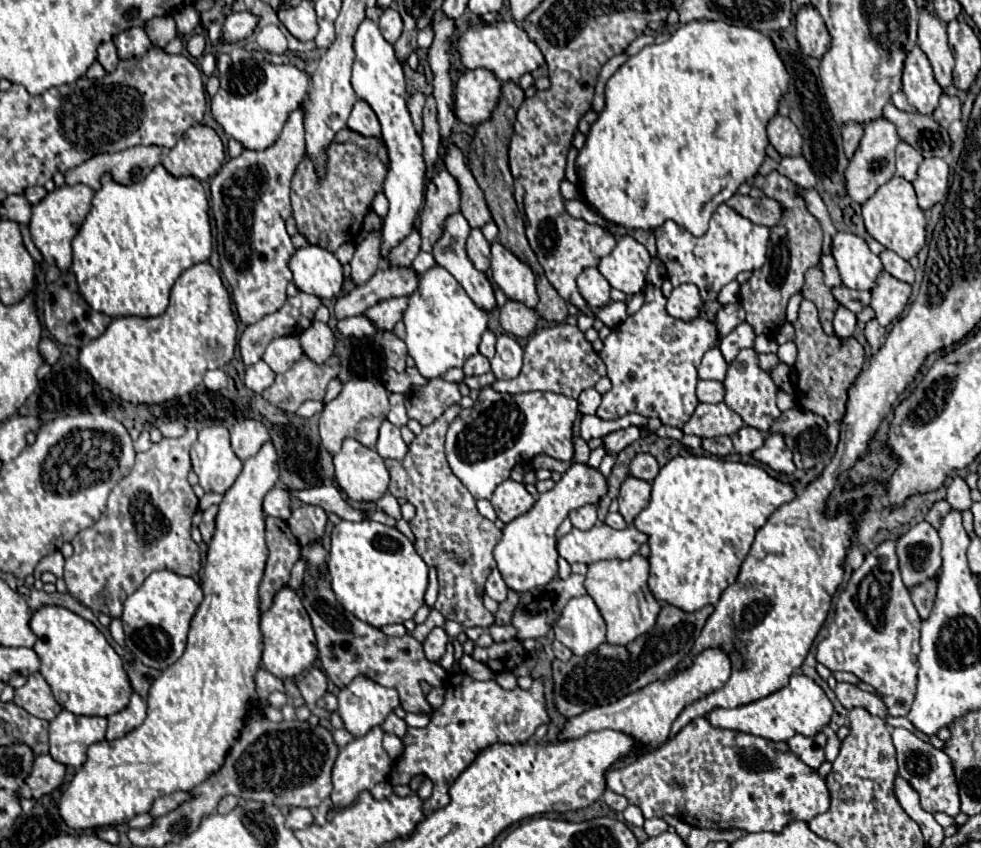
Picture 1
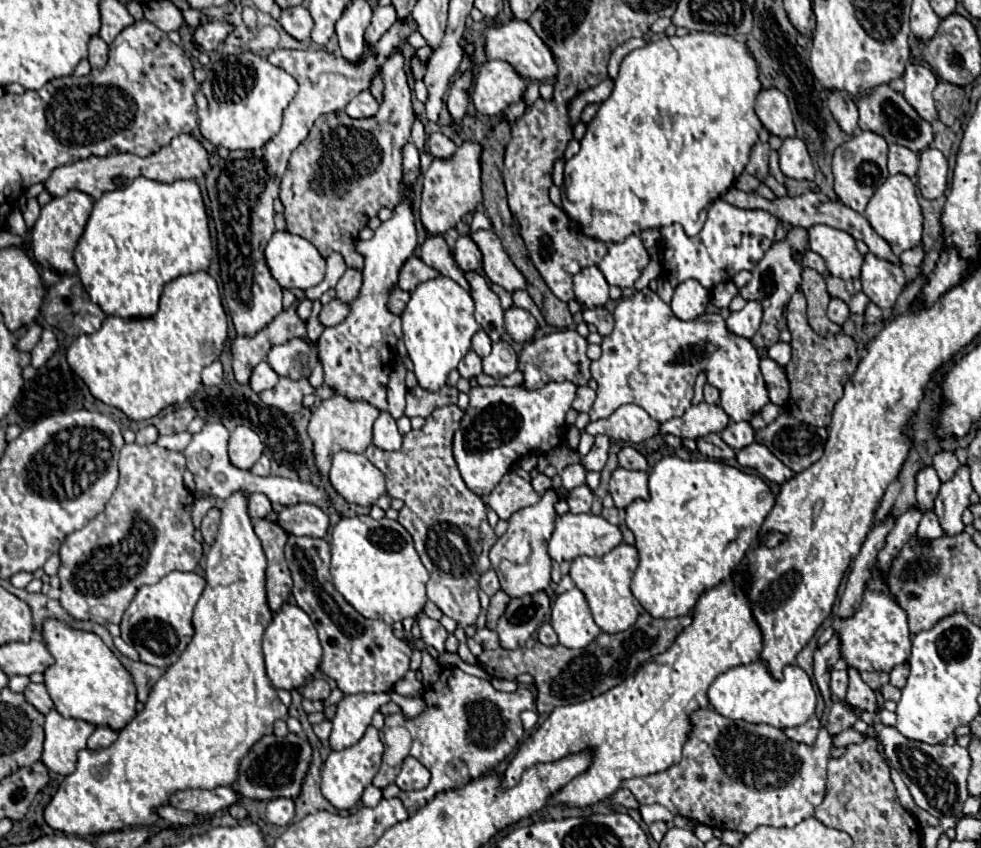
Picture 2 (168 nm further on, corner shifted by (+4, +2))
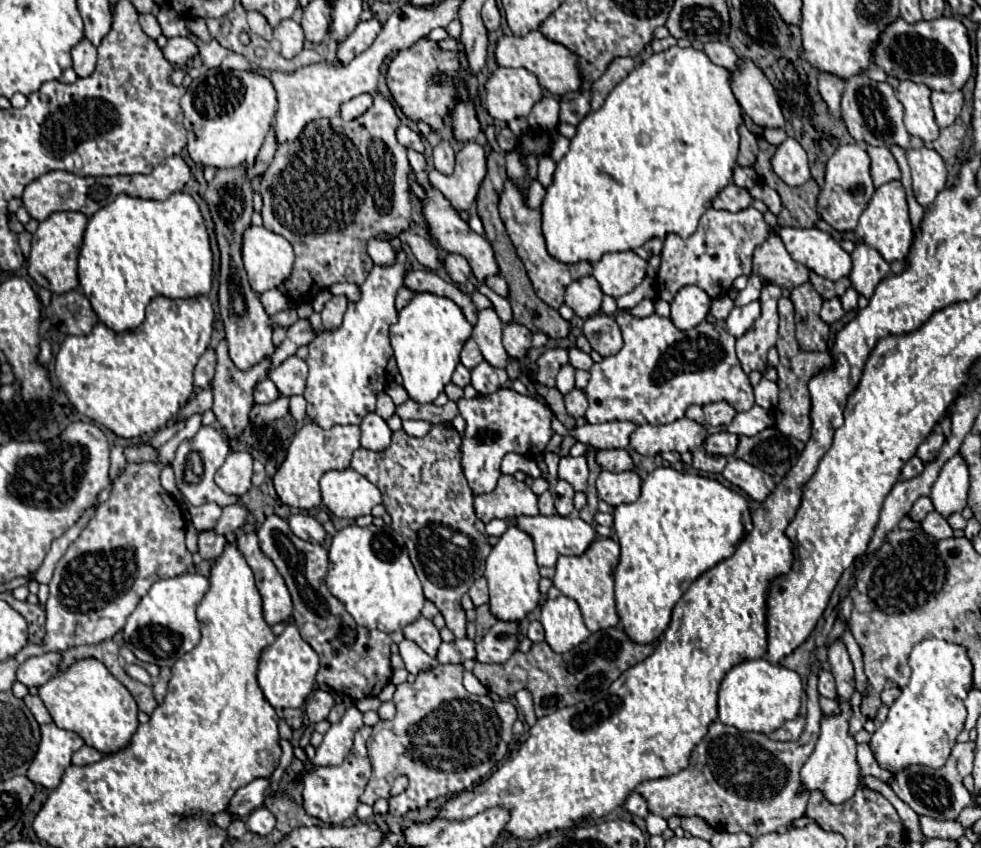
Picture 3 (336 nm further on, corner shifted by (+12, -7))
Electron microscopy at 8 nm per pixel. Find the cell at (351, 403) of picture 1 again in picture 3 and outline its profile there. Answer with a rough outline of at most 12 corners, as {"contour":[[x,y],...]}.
{"contour":[[304,424],[274,488],[288,506],[322,504],[320,476],[348,468],[358,426]]}

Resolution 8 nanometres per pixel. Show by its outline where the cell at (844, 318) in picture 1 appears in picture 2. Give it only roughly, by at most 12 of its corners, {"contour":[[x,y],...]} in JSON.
{"contour":[[838,297],[830,299],[828,319],[842,325],[850,311]]}

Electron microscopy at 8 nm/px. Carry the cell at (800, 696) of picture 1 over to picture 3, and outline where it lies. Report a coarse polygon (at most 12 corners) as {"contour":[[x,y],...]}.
{"contour":[[762,658],[720,684],[718,720],[770,734],[798,716],[802,682]]}

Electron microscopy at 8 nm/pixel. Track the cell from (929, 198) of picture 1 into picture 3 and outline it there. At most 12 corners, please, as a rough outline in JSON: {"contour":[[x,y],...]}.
{"contour":[[936,150],[906,152],[918,204],[928,208],[946,184]]}

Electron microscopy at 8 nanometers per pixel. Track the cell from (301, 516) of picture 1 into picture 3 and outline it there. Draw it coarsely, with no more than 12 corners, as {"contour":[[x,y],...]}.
{"contour":[[302,512],[288,518],[298,538],[322,544],[326,530],[316,518]]}

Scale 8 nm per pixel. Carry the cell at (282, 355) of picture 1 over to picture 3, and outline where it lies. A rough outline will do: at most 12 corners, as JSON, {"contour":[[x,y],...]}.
{"contour":[[290,356],[268,376],[280,394],[304,392],[308,366]]}

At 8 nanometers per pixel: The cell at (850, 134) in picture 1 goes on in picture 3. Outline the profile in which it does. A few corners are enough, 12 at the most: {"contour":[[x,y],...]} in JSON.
{"contour":[[832,74],[818,76],[818,90],[828,112],[842,120],[844,82]]}

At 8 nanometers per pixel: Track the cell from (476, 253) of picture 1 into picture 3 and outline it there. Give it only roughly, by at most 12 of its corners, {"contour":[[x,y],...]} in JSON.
{"contour":[[448,254],[444,268],[456,284],[466,284],[470,264],[460,254]]}

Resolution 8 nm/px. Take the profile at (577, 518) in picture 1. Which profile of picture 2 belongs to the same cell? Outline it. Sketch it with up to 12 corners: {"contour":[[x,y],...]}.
{"contour":[[588,485],[568,491],[572,513],[590,513],[592,491]]}

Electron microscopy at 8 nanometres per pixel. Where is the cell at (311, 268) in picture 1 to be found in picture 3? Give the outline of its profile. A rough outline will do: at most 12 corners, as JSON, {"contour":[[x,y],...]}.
{"contour":[[258,226],[242,254],[258,294],[284,284],[296,258],[286,238]]}

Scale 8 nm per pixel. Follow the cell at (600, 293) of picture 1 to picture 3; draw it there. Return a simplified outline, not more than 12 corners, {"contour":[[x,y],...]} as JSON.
{"contour":[[594,276],[566,288],[564,304],[580,318],[600,312],[602,290]]}

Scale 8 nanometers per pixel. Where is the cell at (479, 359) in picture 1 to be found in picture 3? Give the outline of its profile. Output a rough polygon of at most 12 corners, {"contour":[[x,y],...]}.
{"contour":[[458,364],[452,382],[460,388],[470,384],[470,370]]}

